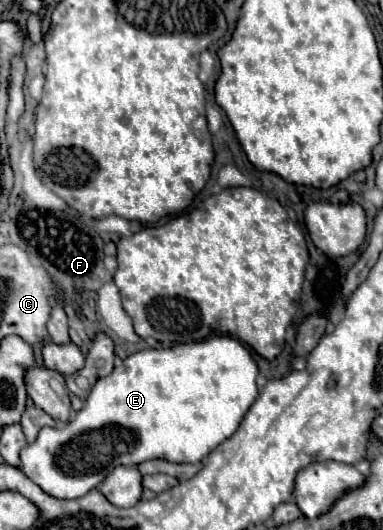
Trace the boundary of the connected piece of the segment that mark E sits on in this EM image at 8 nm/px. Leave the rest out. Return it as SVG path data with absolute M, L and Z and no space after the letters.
M214 335L198 343L170 349L136 351L126 357L120 367L114 367L110 375L96 381L82 409L76 411L68 423L40 429L36 441L20 451L20 469L50 497L76 499L100 487L118 465L134 467L150 459L198 463L238 429L258 395L256 375L258 367L248 349L228 335Z

